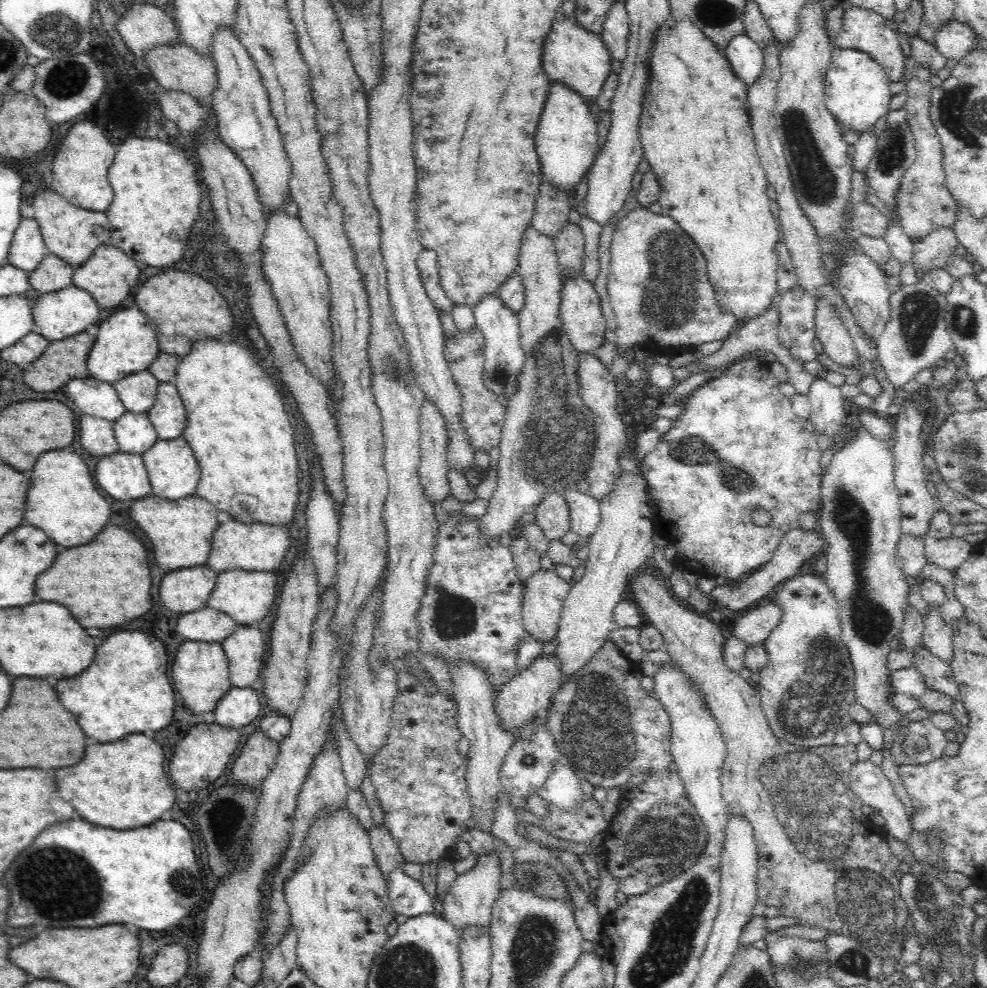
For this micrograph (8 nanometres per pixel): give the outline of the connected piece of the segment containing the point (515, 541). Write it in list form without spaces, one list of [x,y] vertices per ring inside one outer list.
[[[518,518],[512,524],[512,530],[515,533],[511,537],[511,543],[508,548],[512,553],[513,565],[517,570],[520,582],[524,582],[528,576],[532,576],[532,572],[540,570],[540,559],[536,549],[526,540],[522,533],[521,518]]]

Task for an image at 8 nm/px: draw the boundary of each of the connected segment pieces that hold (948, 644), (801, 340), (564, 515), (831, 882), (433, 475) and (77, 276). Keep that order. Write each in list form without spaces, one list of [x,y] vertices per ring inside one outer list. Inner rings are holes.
[[[930,607],[925,616],[924,647],[947,665],[952,664],[954,656],[952,635],[953,628],[942,621],[938,607]]]
[[[799,284],[786,290],[777,304],[779,313],[778,341],[794,359],[804,364],[818,360],[812,347],[816,332],[816,294],[810,294]]]
[[[548,493],[534,511],[534,521],[541,527],[548,540],[559,540],[570,530],[569,506],[560,493]]]
[[[644,565],[638,567],[638,572],[636,572],[636,578],[630,582],[632,584],[632,594],[636,598],[635,604],[642,608],[642,613],[646,614],[646,618],[650,620],[650,624],[654,628],[660,630],[664,642],[666,643],[666,648],[668,650],[668,655],[672,657],[672,661],[676,661],[678,667],[684,671],[684,675],[688,675],[698,691],[704,695],[706,700],[706,705],[708,709],[712,711],[712,717],[716,719],[718,727],[720,727],[720,732],[722,732],[722,737],[727,748],[727,753],[724,759],[724,764],[721,770],[721,789],[723,800],[725,801],[725,808],[728,816],[740,816],[742,819],[746,819],[750,827],[752,827],[752,834],[754,835],[754,840],[756,841],[756,850],[758,851],[758,869],[757,869],[757,879],[756,879],[756,898],[757,902],[761,903],[763,906],[774,906],[777,908],[778,916],[784,916],[786,918],[792,918],[793,924],[799,924],[800,926],[808,926],[808,928],[820,928],[826,930],[829,935],[840,935],[846,936],[848,938],[856,938],[857,941],[863,942],[864,946],[868,949],[873,950],[876,957],[883,962],[884,959],[892,958],[898,961],[905,949],[905,942],[908,940],[909,934],[912,934],[912,929],[910,929],[910,924],[908,924],[909,912],[907,911],[907,906],[905,901],[901,897],[900,892],[900,877],[899,877],[899,864],[900,861],[892,853],[890,847],[887,843],[882,840],[883,832],[882,828],[878,827],[875,823],[870,822],[869,816],[865,816],[864,812],[861,812],[860,806],[862,803],[853,795],[852,790],[849,788],[849,774],[850,769],[857,763],[856,748],[857,746],[851,743],[847,743],[846,746],[820,746],[820,747],[798,747],[796,748],[789,743],[778,739],[772,729],[770,729],[770,724],[764,715],[761,697],[757,692],[755,686],[749,680],[743,680],[738,673],[733,672],[725,665],[722,644],[724,644],[724,634],[722,628],[718,628],[716,624],[712,624],[712,621],[706,618],[700,618],[696,614],[692,614],[690,610],[682,608],[670,594],[668,590],[662,586],[662,582],[652,574],[648,572],[648,568],[644,568]],[[832,852],[840,852],[842,856],[840,858],[832,858]]]
[[[427,398],[421,404],[419,415],[421,450],[419,479],[427,499],[436,504],[451,494],[446,479],[446,472],[449,469],[447,424],[435,402]]]
[[[110,243],[97,247],[97,250],[88,256],[87,260],[84,260],[80,267],[76,267],[72,272],[72,284],[78,288],[88,291],[92,298],[96,300],[96,304],[99,308],[114,308],[118,306],[132,290],[132,286],[136,284],[136,278],[138,274],[142,274],[136,266],[137,260],[128,256],[111,246]]]

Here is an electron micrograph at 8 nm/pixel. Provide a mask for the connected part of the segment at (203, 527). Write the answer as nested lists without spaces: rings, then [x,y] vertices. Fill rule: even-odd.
[[[150,494],[132,504],[130,516],[152,542],[156,564],[164,570],[179,570],[206,565],[212,534],[219,524],[216,517],[218,511],[211,502],[196,494],[178,500],[168,500]]]

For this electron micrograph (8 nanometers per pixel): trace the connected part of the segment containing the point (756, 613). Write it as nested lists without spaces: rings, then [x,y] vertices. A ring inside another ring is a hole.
[[[772,602],[765,603],[738,618],[733,625],[732,636],[744,641],[747,647],[762,645],[768,634],[778,626],[780,618],[780,607]]]

